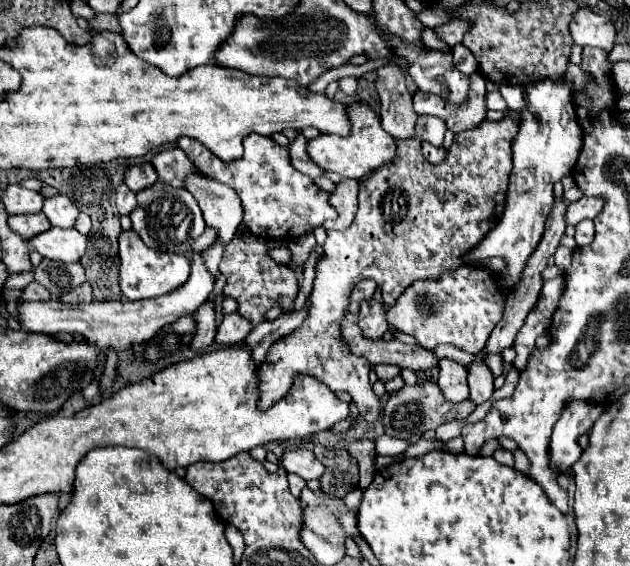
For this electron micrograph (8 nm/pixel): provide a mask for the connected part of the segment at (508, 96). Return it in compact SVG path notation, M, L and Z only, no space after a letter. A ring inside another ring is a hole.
M500 85L498 91L500 91L500 95L504 97L504 101L508 103L508 109L520 111L522 107L526 107L524 95L522 95L522 91L518 91L518 87L512 87L512 85Z

